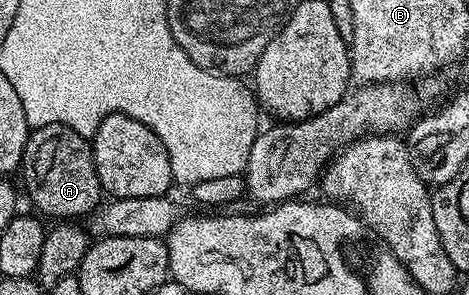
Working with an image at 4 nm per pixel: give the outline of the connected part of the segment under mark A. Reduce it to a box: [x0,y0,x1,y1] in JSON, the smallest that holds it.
[21,124,103,222]

